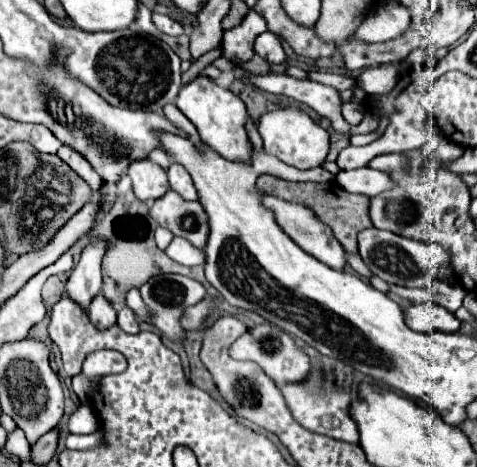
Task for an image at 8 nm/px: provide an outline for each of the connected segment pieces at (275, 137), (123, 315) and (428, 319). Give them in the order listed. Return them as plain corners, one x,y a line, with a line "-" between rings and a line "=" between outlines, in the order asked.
285,106
273,112
267,112
261,116
259,124
259,134
263,136
265,142
265,152
277,156
281,162
299,168
299,170
309,170
323,166
327,154
329,154
329,134
323,130
319,124
315,124
301,108
295,106
=
123,308
119,314
117,314
117,324
121,326
121,330
125,330
127,334
135,334
139,332
139,318
135,318
135,312
131,308
=
421,302
421,304
409,304
405,310
405,322
415,330
415,332
457,332
459,330
459,320
455,314
439,306
437,302

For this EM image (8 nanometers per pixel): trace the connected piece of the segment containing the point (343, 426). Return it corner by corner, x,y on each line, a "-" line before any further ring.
311,374
309,380
305,380
303,384
289,384
281,388
289,410
293,412
295,420
311,432
319,432
323,436
331,436
335,440
343,440
349,444
357,444
359,442
357,424
349,416
349,404
351,404
353,392
347,388
341,388
341,396
337,396
337,400
327,400
331,396
331,388
319,386
319,378
321,378
319,374

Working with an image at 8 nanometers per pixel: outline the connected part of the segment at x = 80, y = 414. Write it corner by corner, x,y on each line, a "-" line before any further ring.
81,404
71,416
69,416
69,424
67,424
71,434
93,434
99,428
97,416
93,412
91,406

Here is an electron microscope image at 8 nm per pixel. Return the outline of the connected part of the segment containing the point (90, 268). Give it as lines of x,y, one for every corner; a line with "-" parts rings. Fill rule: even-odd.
93,240
83,252
73,268
69,280
65,282
65,292
71,300
75,300
85,310
91,300
101,294
101,258
107,250
105,240

